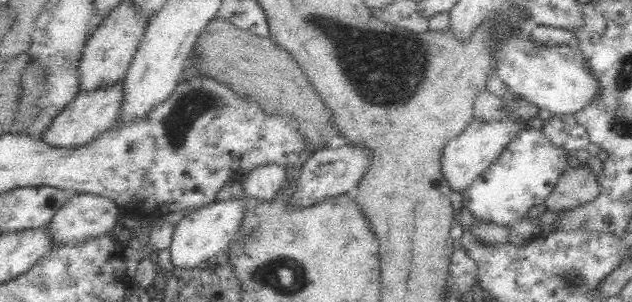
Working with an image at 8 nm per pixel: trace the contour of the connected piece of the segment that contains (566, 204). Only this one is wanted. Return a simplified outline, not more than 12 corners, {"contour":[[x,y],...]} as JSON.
{"contour":[[569,168],[547,207],[574,210],[601,195],[591,168]]}

